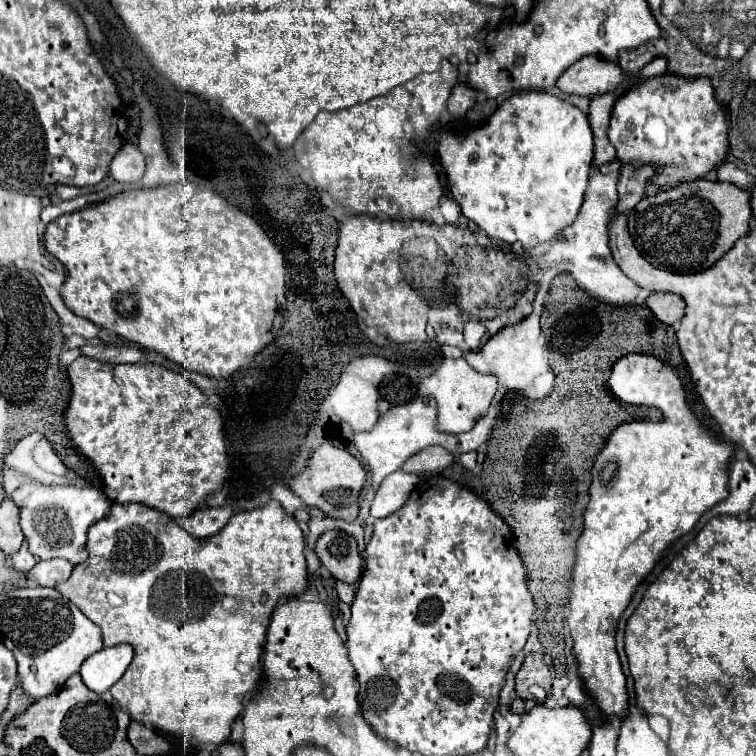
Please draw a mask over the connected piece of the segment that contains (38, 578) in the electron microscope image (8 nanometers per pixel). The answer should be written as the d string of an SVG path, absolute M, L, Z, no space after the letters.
M55 558L55 560L47 560L47 562L37 562L27 576L33 578L41 586L57 586L57 584L65 582L71 576L71 572L73 572L71 562Z

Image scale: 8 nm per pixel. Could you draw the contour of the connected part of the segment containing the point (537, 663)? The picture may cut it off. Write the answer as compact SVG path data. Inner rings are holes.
M527 654L521 670L515 676L515 690L523 700L531 698L529 686L533 684L539 684L547 692L551 692L551 672L543 654Z

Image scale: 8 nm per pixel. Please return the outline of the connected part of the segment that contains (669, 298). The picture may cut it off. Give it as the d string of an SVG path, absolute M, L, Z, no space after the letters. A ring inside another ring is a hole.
M653 292L653 294L647 296L645 304L655 314L657 320L661 320L663 324L669 324L669 326L677 324L685 314L685 302L677 294Z

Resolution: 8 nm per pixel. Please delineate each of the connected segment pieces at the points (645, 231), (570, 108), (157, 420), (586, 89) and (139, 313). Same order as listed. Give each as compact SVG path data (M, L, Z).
M697 180L643 198L627 216L627 230L635 242L635 248L639 248L641 256L647 262L667 272L689 274L711 268L721 256L725 256L741 236L749 234L749 222L751 222L751 194L747 190L731 182Z
M519 92L505 100L483 126L466 130L439 121L429 138L429 152L433 154L433 150L437 150L453 198L465 218L473 220L491 240L533 248L575 220L593 164L593 132L587 114L571 102L547 92Z
M79 356L69 368L69 380L71 380L71 386L73 386L73 392L71 392L71 400L69 400L69 408L65 412L65 424L67 424L67 430L75 442L75 446L95 464L95 468L101 472L103 476L103 484L105 484L105 494L111 502L119 502L119 504L129 504L129 502L141 502L141 504L147 504L151 508L157 508L165 514L169 514L171 518L177 518L177 520L185 520L203 500L209 492L215 492L221 488L221 484L227 478L227 470L229 462L227 460L227 454L225 454L225 444L223 444L223 424L221 424L221 416L217 414L215 408L209 406L209 400L207 396L193 384L189 382L183 374L175 372L175 370L167 370L163 366L157 366L157 364L109 364L109 362L99 362L95 358L89 358L89 356Z
M583 56L557 78L557 88L565 94L597 96L615 90L623 78L625 76L615 62L599 56Z
M179 182L163 188L143 188L143 190L121 192L109 200L103 200L99 204L87 206L83 210L77 210L53 220L47 226L45 236L47 236L47 250L57 260L61 260L63 266L67 268L67 280L65 280L65 286L61 288L61 296L77 316L83 316L107 330L113 330L115 334L123 336L125 340L145 350L155 350L165 358L175 360L185 370L199 372L213 378L229 378L231 374L249 366L255 360L255 356L277 338L277 332L281 328L281 318L283 318L283 300L285 300L285 258L275 246L275 242L265 234L265 230L249 214L229 204L225 198L221 198L213 190L201 190L191 182Z

